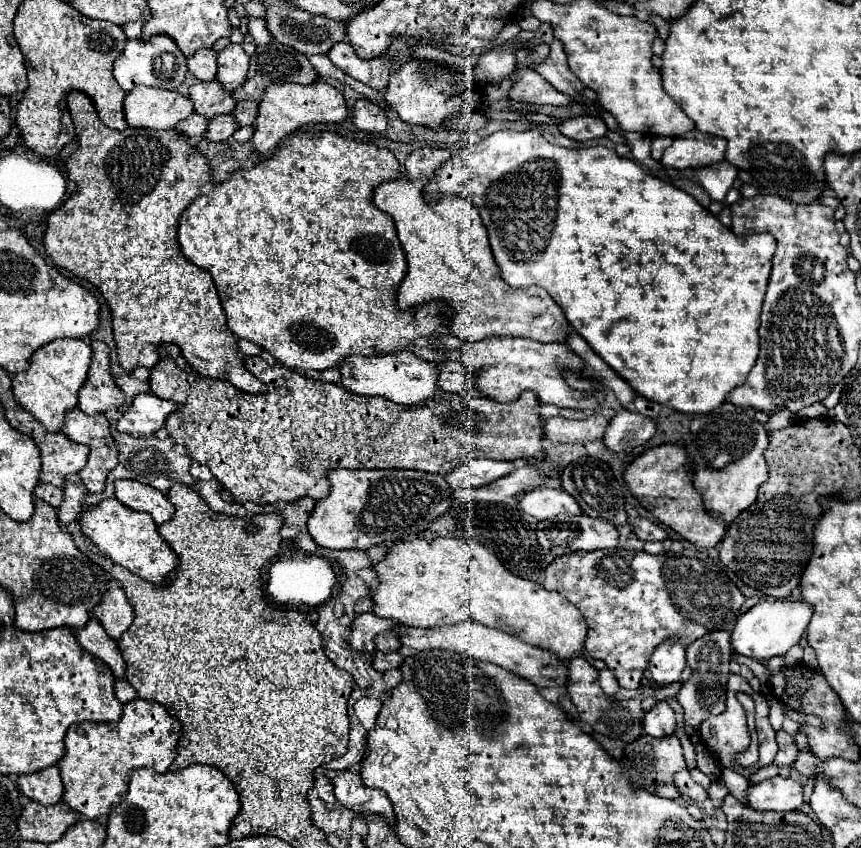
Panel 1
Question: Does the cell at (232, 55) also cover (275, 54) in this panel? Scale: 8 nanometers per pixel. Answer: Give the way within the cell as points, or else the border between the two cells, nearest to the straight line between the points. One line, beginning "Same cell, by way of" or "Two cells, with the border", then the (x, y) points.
Two cells, with the border (231, 92), (241, 87), (241, 85), (245, 82), (247, 71), (249, 70), (250, 57)

